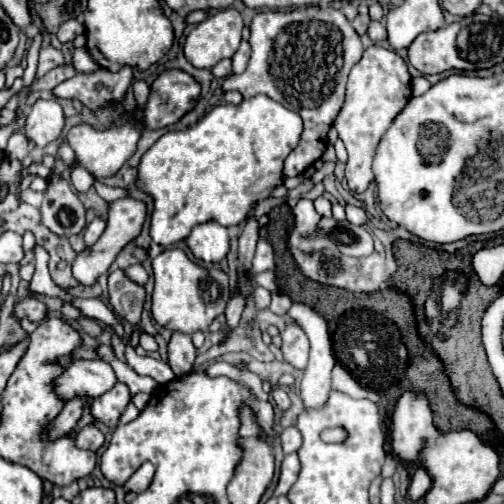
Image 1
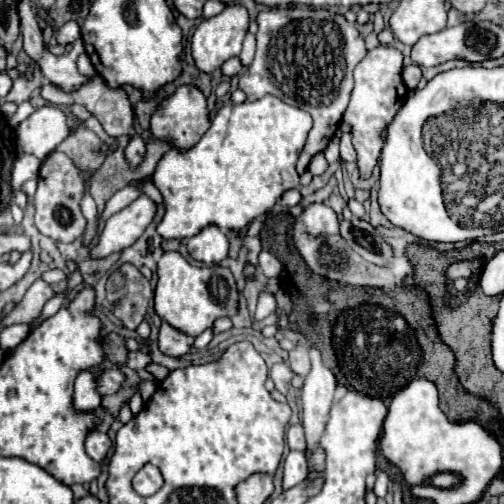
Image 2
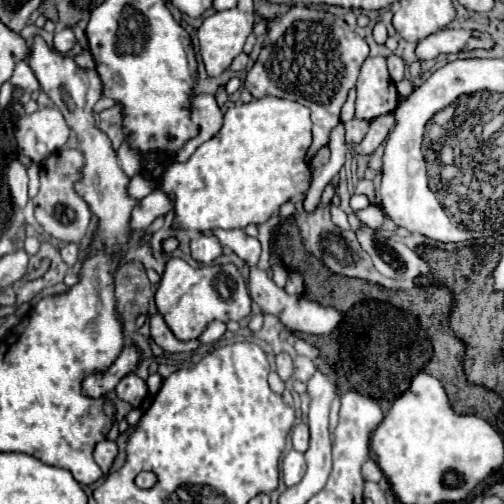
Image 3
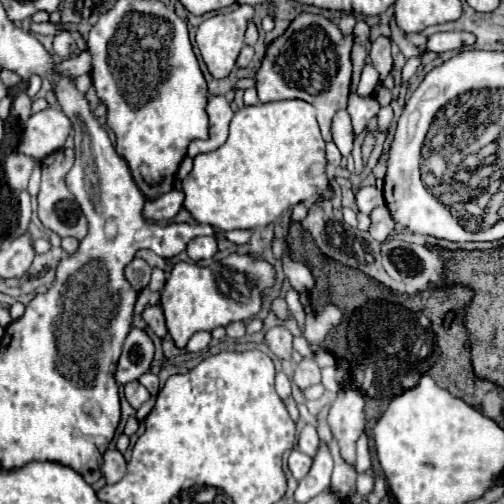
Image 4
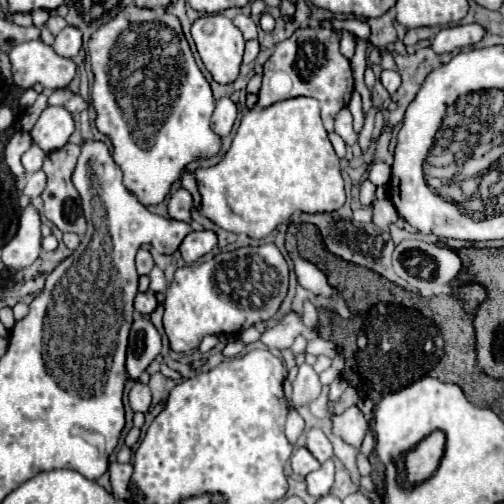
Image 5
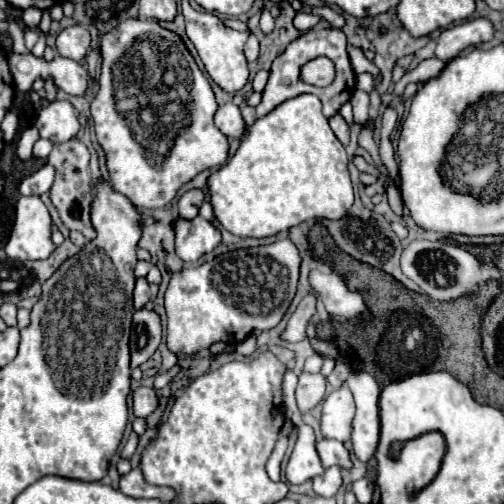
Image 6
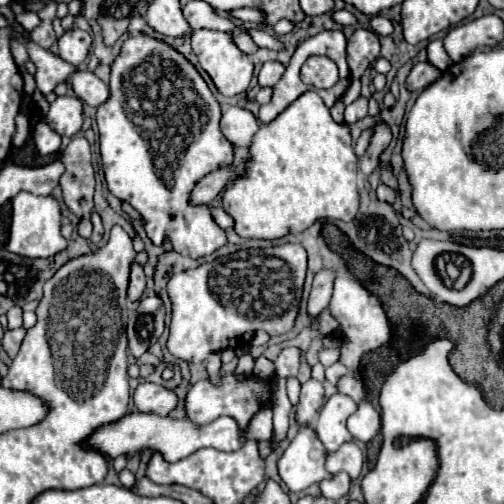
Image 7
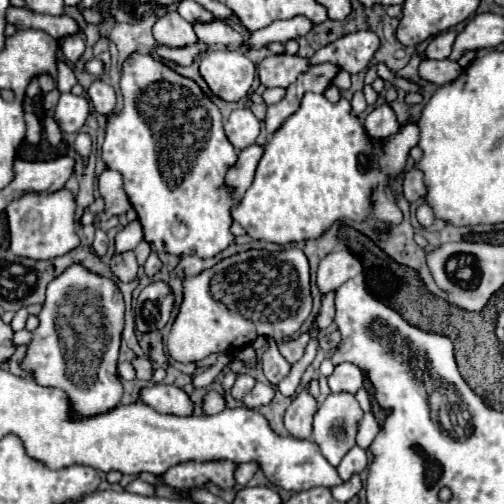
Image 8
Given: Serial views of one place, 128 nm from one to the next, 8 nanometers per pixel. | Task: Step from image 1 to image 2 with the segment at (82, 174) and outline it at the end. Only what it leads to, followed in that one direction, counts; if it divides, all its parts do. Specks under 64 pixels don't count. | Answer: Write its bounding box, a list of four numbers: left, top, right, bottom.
[80,192,98,244]

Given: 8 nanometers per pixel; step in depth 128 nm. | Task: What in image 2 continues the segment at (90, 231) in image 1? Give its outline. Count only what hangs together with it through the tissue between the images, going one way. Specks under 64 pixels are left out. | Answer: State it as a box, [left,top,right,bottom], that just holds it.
[100,182,140,220]

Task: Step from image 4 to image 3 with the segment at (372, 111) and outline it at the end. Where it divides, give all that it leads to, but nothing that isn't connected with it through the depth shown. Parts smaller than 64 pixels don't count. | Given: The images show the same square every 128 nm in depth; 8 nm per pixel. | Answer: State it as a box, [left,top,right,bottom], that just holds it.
[344,118,368,142]

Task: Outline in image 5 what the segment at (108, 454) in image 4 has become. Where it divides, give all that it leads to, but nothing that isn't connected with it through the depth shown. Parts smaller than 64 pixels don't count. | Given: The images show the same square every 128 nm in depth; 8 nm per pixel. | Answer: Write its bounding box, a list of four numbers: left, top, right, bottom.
[108,462,134,498]

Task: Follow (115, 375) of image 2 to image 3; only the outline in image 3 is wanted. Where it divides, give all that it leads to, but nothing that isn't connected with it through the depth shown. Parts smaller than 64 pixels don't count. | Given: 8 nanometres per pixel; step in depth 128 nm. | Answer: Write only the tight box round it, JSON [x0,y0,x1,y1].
[114,374,148,406]

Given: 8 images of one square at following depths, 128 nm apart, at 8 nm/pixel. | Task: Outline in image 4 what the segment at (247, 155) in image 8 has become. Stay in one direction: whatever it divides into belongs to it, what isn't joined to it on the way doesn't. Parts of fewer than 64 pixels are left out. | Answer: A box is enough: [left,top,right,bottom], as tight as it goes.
[142,190,251,245]

